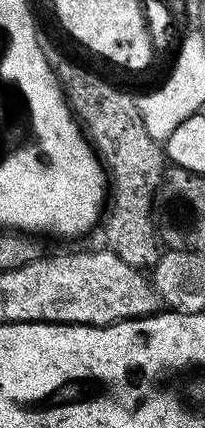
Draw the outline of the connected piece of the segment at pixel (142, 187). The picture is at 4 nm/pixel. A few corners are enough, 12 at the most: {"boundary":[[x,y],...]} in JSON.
{"boundary":[[56,59],[111,183],[104,245],[159,257],[155,195],[167,154],[134,95]]}

